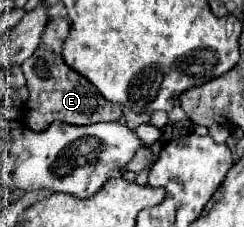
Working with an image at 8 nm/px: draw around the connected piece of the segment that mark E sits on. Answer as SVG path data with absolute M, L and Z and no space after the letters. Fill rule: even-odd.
M52 18L44 32L44 40L40 48L22 64L26 76L26 88L30 90L30 100L26 102L24 110L24 124L34 130L42 132L54 120L66 124L96 124L96 122L112 122L122 116L122 106L116 106L96 90L84 76L74 72L62 58L64 40L70 34L70 22L64 18Z

